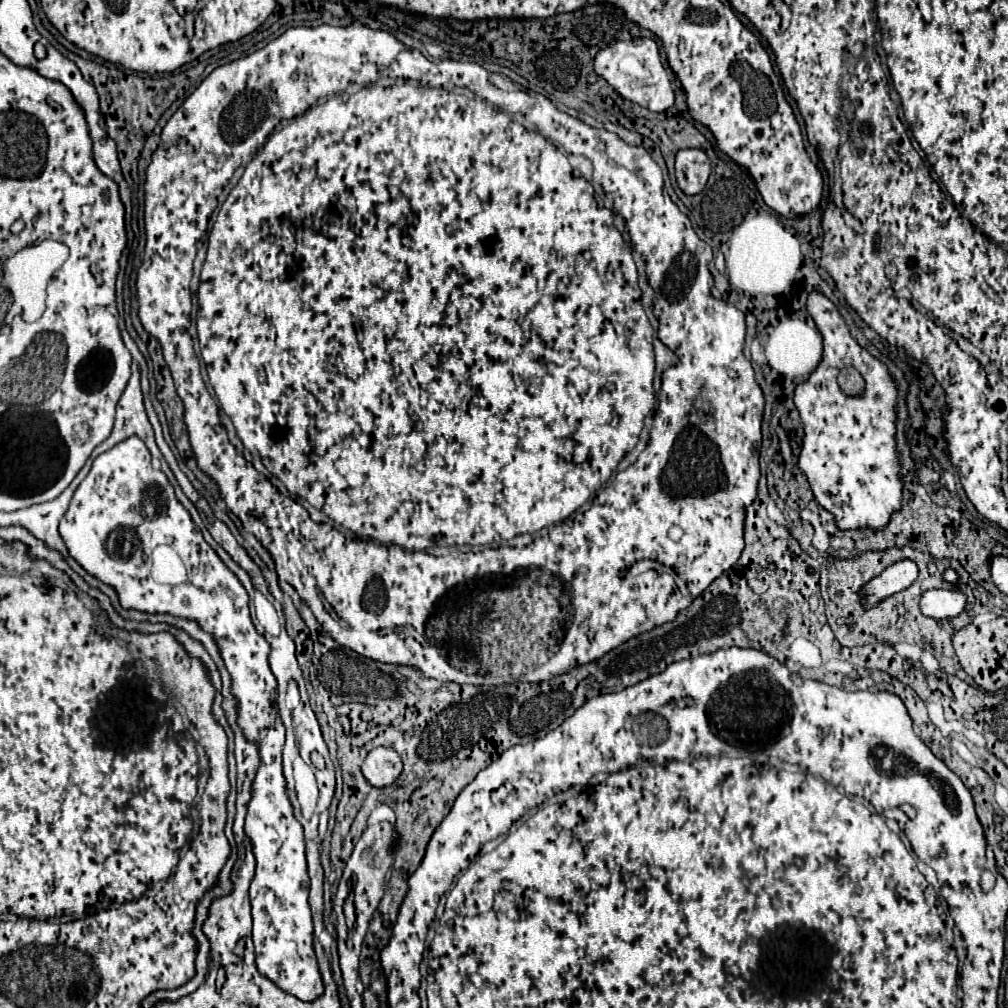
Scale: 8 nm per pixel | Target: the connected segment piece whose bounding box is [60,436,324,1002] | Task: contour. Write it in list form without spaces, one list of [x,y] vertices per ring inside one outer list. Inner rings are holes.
[[[130,436],[100,454],[88,476],[76,488],[70,508],[60,522],[60,534],[70,550],[70,556],[92,576],[116,588],[120,596],[120,604],[124,608],[134,608],[140,612],[170,612],[174,616],[184,616],[196,620],[202,630],[210,632],[220,646],[226,668],[232,676],[232,692],[238,698],[238,724],[242,726],[248,740],[256,742],[260,748],[262,764],[256,772],[256,780],[252,786],[252,800],[248,804],[246,816],[246,834],[252,840],[254,856],[256,856],[256,876],[250,886],[250,902],[252,902],[252,918],[254,918],[254,946],[256,946],[256,966],[262,976],[270,978],[284,992],[310,1002],[322,996],[322,976],[316,964],[314,948],[312,948],[312,914],[308,904],[310,878],[306,870],[306,846],[304,846],[304,830],[302,824],[294,818],[292,804],[286,794],[286,778],[282,774],[282,746],[284,746],[284,725],[278,714],[272,714],[276,702],[276,678],[268,664],[270,644],[262,634],[256,632],[250,610],[248,610],[248,592],[242,582],[228,570],[228,566],[218,558],[218,554],[206,544],[200,528],[192,522],[188,510],[176,500],[174,488],[168,482],[162,470],[154,470],[150,464],[150,452],[138,436]],[[158,544],[172,546],[186,564],[188,582],[182,586],[164,586],[152,580],[152,560],[150,554]]]

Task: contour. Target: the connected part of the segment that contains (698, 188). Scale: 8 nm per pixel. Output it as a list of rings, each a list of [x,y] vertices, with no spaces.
[[[688,148],[676,154],[676,182],[684,194],[700,194],[710,176],[710,160],[702,150]]]

